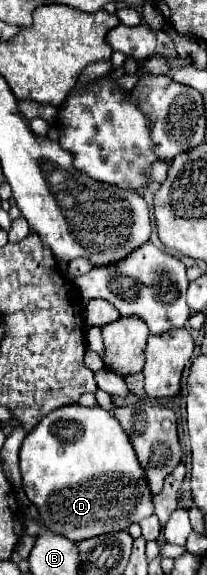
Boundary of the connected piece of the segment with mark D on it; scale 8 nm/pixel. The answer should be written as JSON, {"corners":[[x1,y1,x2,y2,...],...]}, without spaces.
{"corners":[[70,405,70,407,60,407,58,411,52,411,50,415,46,415,24,439,22,447,20,447,20,473,22,473,22,481,24,481,24,493,26,497,30,499,30,503,34,503,38,507,38,513,44,521,44,525,52,531,52,533,58,533,58,535,64,535,68,537,70,541,82,541,82,539,90,539,90,537,96,537,96,535,102,535,102,533,112,533,112,531,124,531,128,529,132,523,138,523,140,519,148,517,154,513,154,505,152,505,152,495,150,495,150,489,146,487,146,477,142,475,142,467,138,467,138,459,134,455,134,449,130,447,130,441,128,441,128,435,122,431,118,419,108,413,106,409,102,407,82,407,82,405]]}

